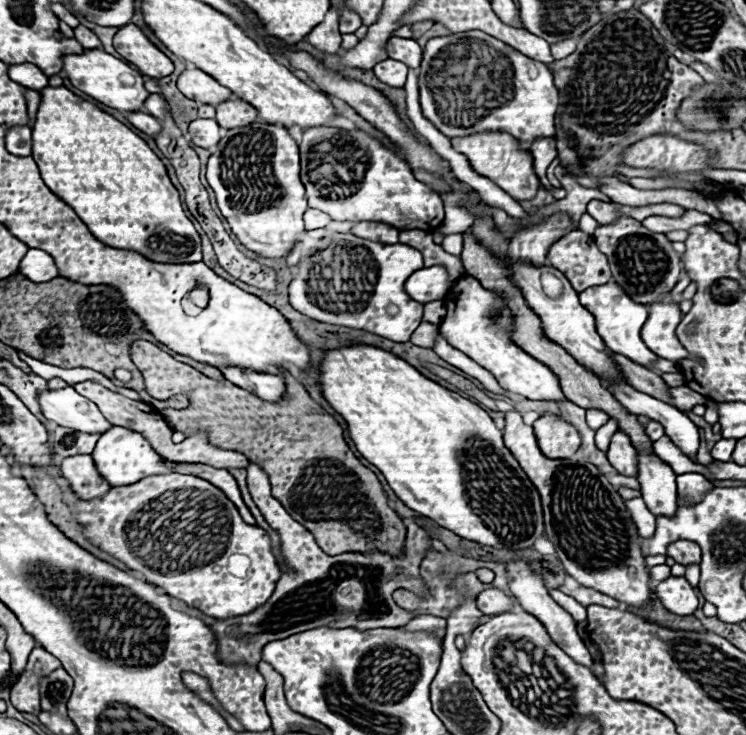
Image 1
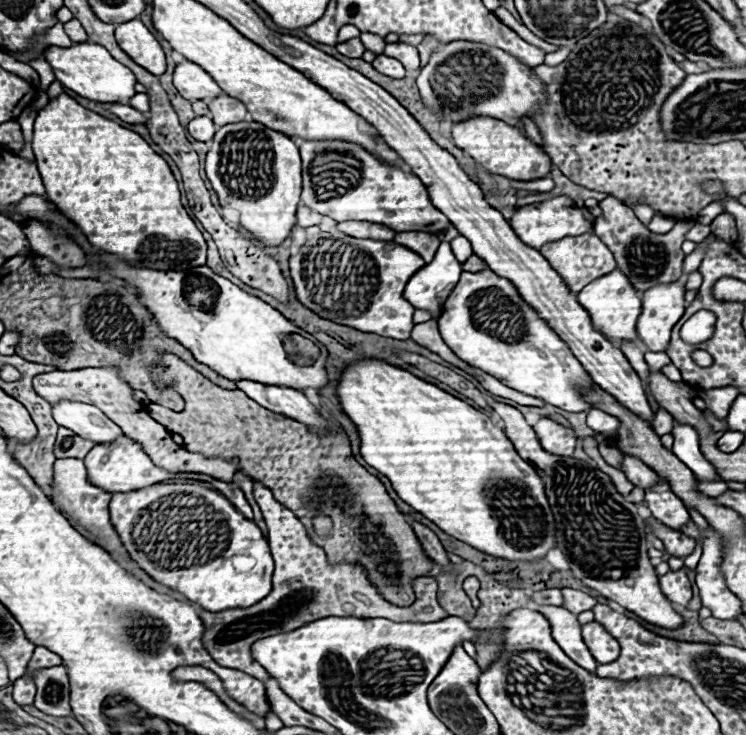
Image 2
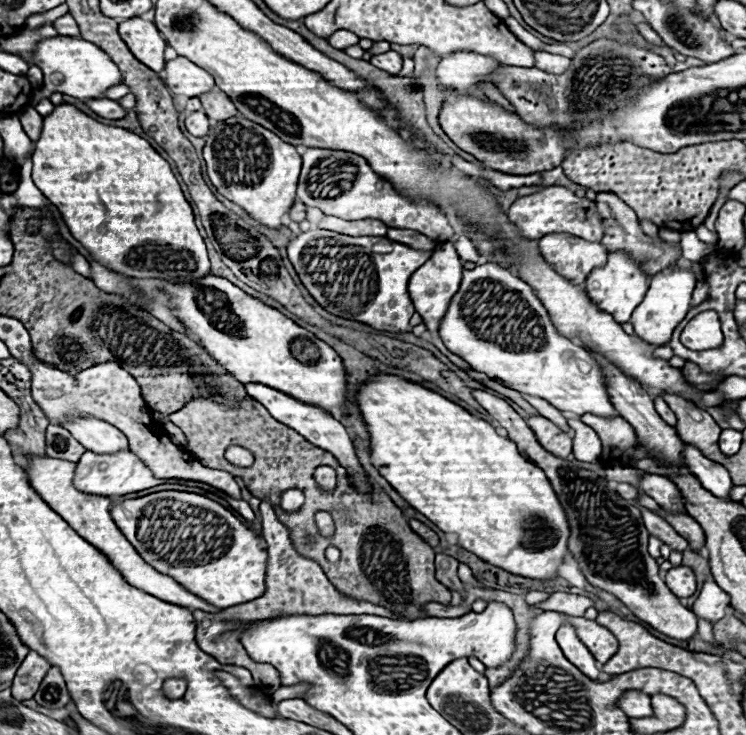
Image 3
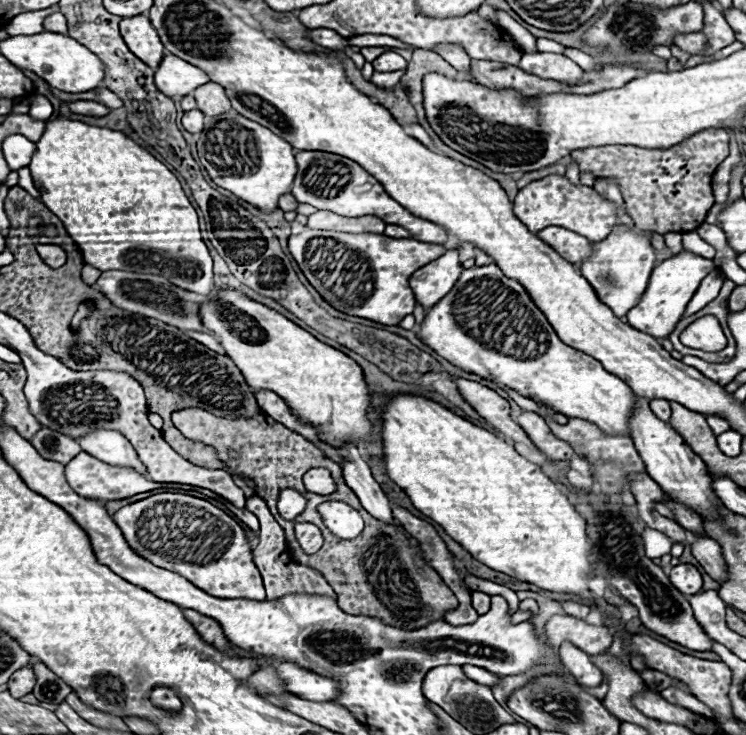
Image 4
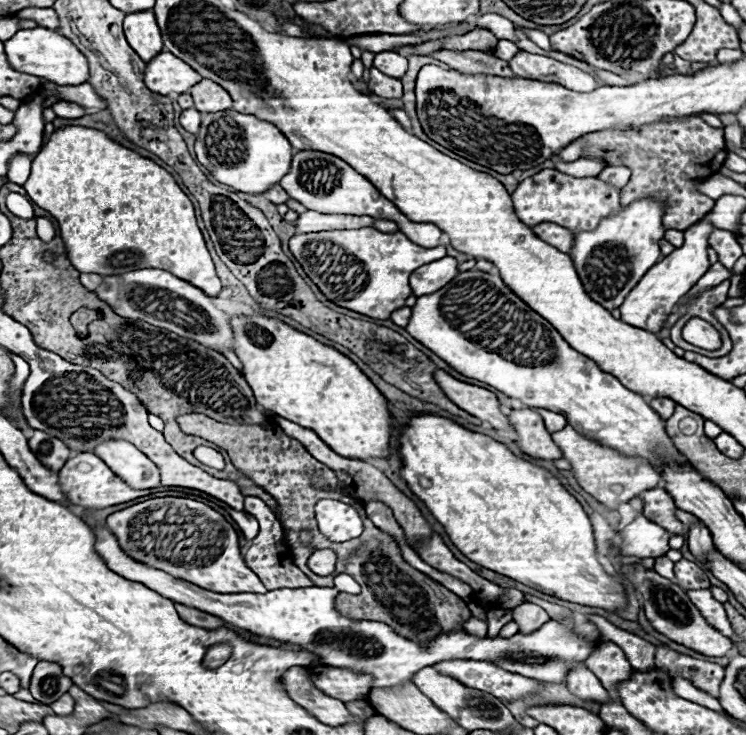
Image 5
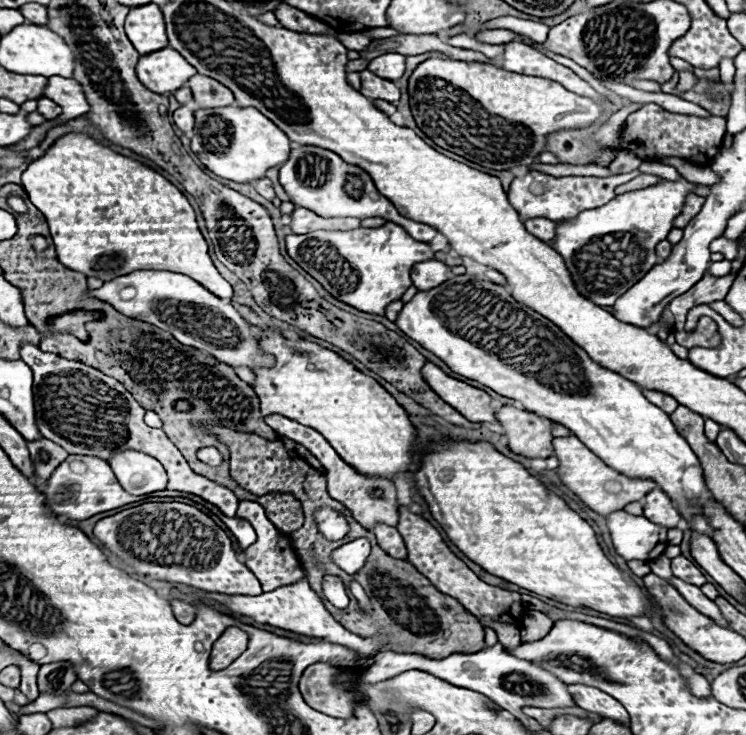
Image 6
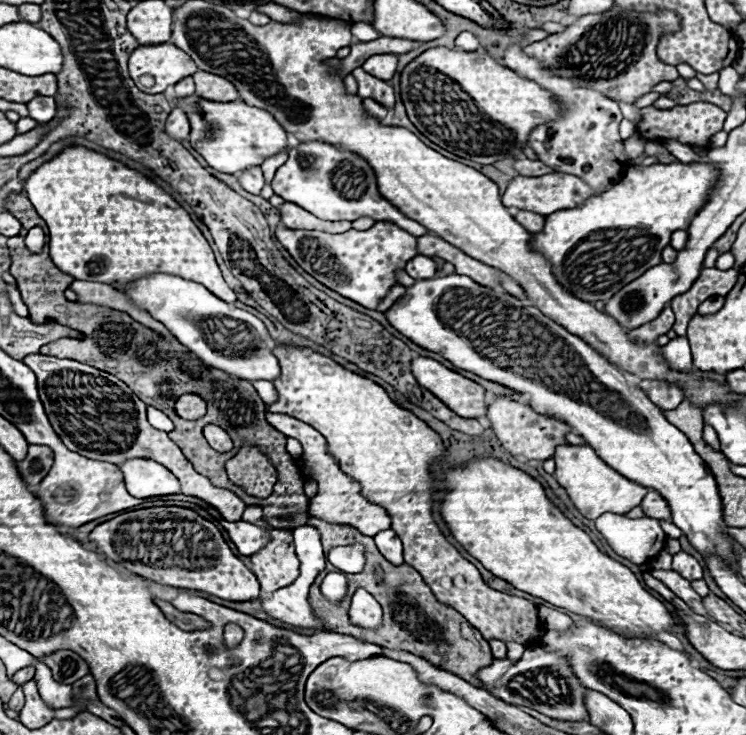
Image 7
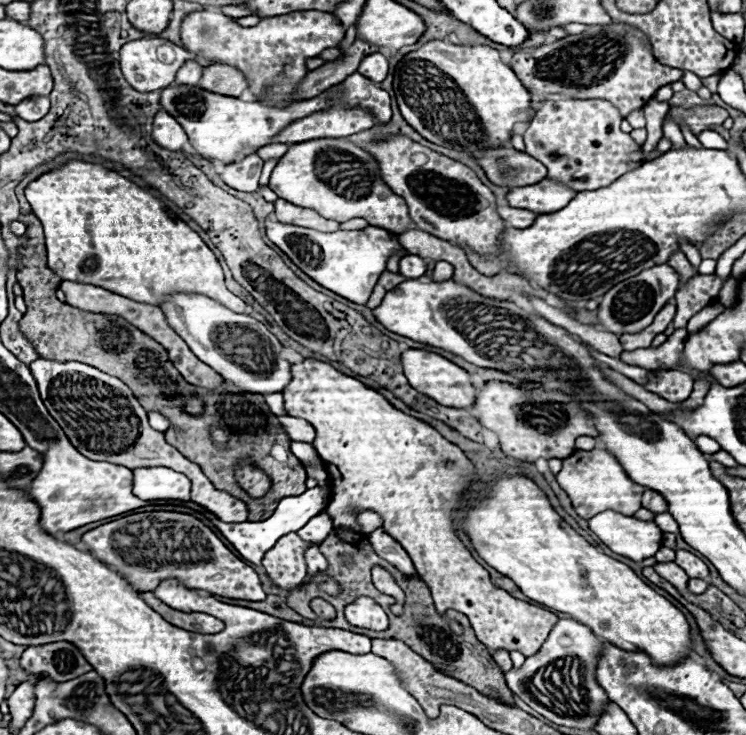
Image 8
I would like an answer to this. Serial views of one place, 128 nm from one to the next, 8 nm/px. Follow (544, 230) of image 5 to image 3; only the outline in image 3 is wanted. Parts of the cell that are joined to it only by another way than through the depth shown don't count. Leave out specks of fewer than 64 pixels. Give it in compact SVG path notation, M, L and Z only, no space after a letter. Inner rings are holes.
M546 234L538 244L542 256L574 284L582 284L594 268L606 264L608 250L600 242L586 242L570 234Z

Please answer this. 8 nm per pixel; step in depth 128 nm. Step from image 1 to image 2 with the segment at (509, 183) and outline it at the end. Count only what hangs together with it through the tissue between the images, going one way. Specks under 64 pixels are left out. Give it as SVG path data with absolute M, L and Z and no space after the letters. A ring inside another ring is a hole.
M472 116L472 120L460 120L452 126L452 138L458 148L468 152L490 174L500 174L512 180L536 180L544 178L552 170L550 156L544 152L542 146L534 144L524 134L524 130L502 120L492 120L490 116Z

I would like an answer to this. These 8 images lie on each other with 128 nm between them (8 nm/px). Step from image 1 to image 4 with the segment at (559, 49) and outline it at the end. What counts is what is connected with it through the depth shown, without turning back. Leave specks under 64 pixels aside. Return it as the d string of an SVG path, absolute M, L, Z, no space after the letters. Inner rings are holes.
M550 52L524 54L518 68L534 76L550 78L550 80L564 82L564 84L572 84L572 82L576 84L584 76L584 70L576 62L572 62L570 58L562 54L550 54Z

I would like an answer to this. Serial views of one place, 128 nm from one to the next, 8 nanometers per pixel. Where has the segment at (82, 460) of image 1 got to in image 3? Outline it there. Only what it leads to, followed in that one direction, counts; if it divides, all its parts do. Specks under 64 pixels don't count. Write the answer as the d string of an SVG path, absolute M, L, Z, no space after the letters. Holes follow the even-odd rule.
M28 456L28 466L26 466L26 474L30 480L30 486L50 504L50 508L54 508L84 540L88 540L92 546L96 546L108 560L110 564L122 574L126 576L126 582L150 592L152 596L178 604L178 606L186 606L192 610L206 610L210 614L218 614L222 612L220 608L214 608L212 604L206 604L206 600L194 596L192 592L186 592L186 588L182 588L174 578L156 572L150 564L146 564L142 560L142 556L138 556L138 552L134 550L134 546L124 538L124 534L118 530L118 526L114 524L112 516L110 516L110 498L106 496L92 496L92 494L84 494L80 490L76 490L72 486L72 476L74 476L74 462L68 460L58 460L58 458L38 458L38 456Z

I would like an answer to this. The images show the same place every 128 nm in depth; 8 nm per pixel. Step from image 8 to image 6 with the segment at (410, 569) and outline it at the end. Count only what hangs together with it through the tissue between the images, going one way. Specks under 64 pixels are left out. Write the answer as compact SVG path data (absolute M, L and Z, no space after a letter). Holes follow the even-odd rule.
M376 524L374 534L376 534L376 540L378 540L378 546L386 554L390 554L392 558L406 560L406 546L404 546L402 536L396 532L396 528L386 526L386 524Z

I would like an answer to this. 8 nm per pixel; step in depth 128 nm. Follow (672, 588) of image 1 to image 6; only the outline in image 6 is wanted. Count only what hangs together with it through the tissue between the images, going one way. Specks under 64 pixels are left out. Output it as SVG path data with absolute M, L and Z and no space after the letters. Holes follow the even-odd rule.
M684 556L672 558L672 572L674 572L676 578L686 580L688 584L694 584L694 586L706 584L706 578L704 578L702 570L694 562L690 562L688 558L684 558Z

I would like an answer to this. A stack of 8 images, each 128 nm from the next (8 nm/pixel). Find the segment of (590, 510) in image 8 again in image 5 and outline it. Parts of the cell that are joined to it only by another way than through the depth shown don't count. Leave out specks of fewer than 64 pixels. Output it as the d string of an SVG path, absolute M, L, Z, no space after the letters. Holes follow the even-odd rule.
M570 424L564 430L554 432L552 440L562 450L562 458L566 458L570 462L572 474L578 480L580 488L584 492L588 492L590 496L594 496L600 504L604 504L610 510L616 510L618 504L628 502L628 500L640 496L644 490L658 486L658 482L662 480L662 476L644 460L626 458L612 448L606 448L606 446L600 446L592 440L586 440Z

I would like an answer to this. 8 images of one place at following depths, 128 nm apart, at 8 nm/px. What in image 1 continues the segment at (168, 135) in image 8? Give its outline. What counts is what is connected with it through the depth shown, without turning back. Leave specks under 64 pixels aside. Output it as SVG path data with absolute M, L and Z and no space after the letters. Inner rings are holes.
M196 118L190 122L188 132L192 134L192 142L200 148L208 148L218 144L220 140L220 132L218 132L218 124L212 118Z

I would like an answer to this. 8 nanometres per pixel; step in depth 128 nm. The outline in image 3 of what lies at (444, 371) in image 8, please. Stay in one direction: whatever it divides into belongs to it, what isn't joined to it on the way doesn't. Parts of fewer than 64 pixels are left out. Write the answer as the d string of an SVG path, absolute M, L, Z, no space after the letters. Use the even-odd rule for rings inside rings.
M472 390L472 396L494 420L500 422L500 426L508 432L508 438L518 444L518 450L546 472L556 496L562 496L560 502L568 514L572 530L568 546L578 566L582 568L586 580L592 586L614 594L642 622L650 624L662 634L676 640L690 640L696 634L698 618L692 610L680 604L680 600L670 592L670 588L666 588L666 582L658 576L658 564L654 558L648 556L646 550L648 532L642 524L638 506L632 504L630 500L620 498L614 490L610 490L606 478L576 468L572 462L556 458L550 452L546 452L538 444L528 424L514 412L514 408L506 400L496 398L484 390Z

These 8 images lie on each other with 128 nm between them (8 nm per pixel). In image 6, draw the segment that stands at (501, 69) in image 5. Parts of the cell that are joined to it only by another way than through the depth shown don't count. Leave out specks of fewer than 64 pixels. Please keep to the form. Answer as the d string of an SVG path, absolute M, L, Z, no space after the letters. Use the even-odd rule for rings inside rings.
M400 34L400 36L390 36L384 40L372 40L370 46L366 46L364 50L360 50L360 58L364 60L372 60L380 54L386 52L398 52L404 56L414 56L414 54L424 54L424 52L444 52L448 58L456 58L456 60L474 60L474 62L492 62L490 58L486 58L480 52L474 50L464 50L464 48L454 48L444 44L438 36L430 34L430 36L414 36L414 34Z

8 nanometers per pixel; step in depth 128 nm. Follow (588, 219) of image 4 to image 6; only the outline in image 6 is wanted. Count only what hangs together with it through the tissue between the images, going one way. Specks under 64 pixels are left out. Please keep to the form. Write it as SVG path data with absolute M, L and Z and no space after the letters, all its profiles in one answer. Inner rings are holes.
M636 169L628 174L618 174L618 176L608 176L608 178L596 178L596 176L562 176L554 178L542 172L528 172L524 178L514 178L508 190L508 202L516 208L516 212L526 220L534 216L550 218L554 222L558 220L570 220L576 218L580 212L598 208L614 198L614 188L618 184L624 184L640 174Z

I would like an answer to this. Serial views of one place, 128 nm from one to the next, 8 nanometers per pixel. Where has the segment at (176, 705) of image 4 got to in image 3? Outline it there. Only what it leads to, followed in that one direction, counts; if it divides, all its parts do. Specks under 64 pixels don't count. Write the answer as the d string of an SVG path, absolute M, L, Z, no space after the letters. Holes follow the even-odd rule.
M166 680L164 684L162 684L162 692L164 692L164 696L170 696L172 700L178 700L178 696L182 696L182 692L184 692L184 680Z

